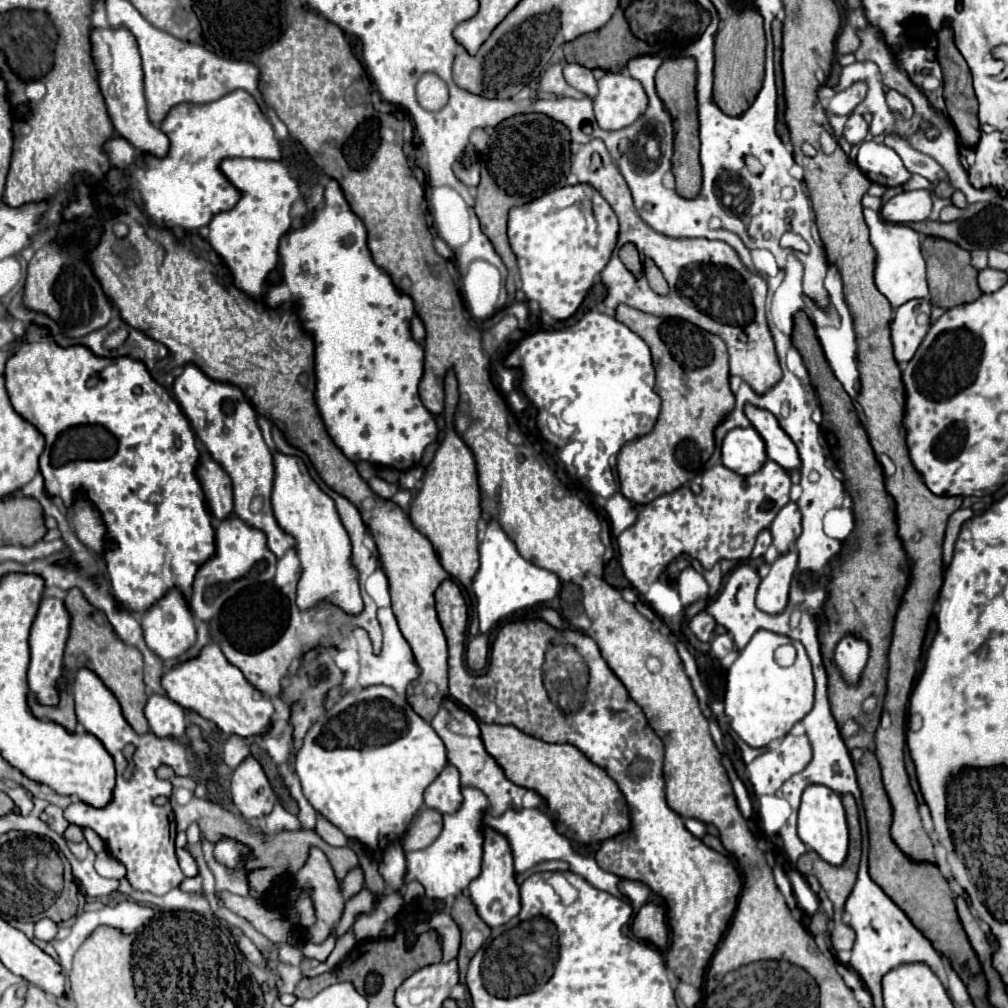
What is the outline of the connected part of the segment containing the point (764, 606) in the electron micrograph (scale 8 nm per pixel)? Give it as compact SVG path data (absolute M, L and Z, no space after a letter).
M789 550L785 556L779 556L769 574L761 580L757 590L757 608L767 614L781 614L787 608L791 576L797 568L797 554Z

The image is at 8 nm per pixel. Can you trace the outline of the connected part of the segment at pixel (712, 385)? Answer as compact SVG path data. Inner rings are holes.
M619 304L617 308L617 320L629 326L635 334L639 334L651 348L655 370L657 370L657 384L655 392L661 396L661 414L657 418L655 428L635 440L627 442L619 456L617 456L617 474L619 474L619 484L621 484L621 494L643 506L649 504L651 500L659 498L661 494L669 494L681 486L685 486L691 478L695 478L711 458L715 450L715 428L727 418L727 414L735 406L735 396L729 388L729 356L727 356L727 346L725 342L711 334L705 332L685 320L679 318L659 318L653 314L645 314L641 310L635 310L627 304Z

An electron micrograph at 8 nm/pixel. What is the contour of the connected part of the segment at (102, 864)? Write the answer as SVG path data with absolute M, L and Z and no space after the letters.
M99 852L97 860L95 860L95 870L105 876L105 878L125 878L125 866L121 866L121 862L117 862L109 852Z

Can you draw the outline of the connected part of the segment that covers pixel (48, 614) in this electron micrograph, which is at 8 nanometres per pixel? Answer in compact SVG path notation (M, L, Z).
M45 598L41 602L37 618L31 626L31 636L29 636L31 664L29 664L29 672L27 672L27 684L29 684L29 690L37 696L37 700L47 706L55 706L59 702L55 682L63 670L63 648L69 638L69 624L71 624L71 616L65 608L65 602L59 598Z

